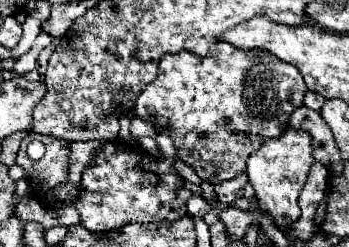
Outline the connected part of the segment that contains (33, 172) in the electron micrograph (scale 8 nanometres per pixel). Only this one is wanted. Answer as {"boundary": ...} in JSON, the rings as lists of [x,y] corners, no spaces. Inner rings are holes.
{"boundary":[[[30,132],[22,144],[20,144],[20,152],[16,158],[16,164],[24,170],[24,180],[34,188],[38,184],[44,186],[44,196],[40,194],[40,200],[46,200],[50,206],[56,206],[58,200],[54,196],[54,190],[62,184],[66,184],[68,180],[68,168],[70,168],[70,142],[62,140],[62,138],[50,138],[44,134],[36,134]],[[32,140],[40,140],[46,142],[46,154],[42,160],[34,162],[28,158],[26,154],[26,146]],[[48,186],[50,186],[50,196],[48,196]]]}

